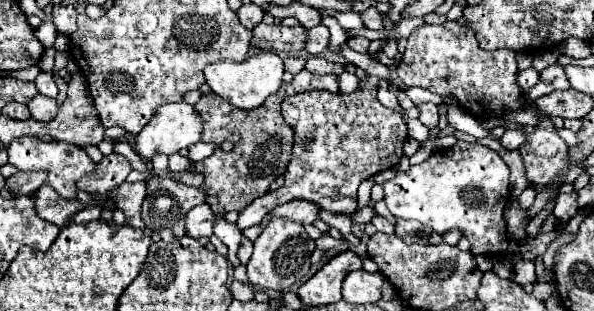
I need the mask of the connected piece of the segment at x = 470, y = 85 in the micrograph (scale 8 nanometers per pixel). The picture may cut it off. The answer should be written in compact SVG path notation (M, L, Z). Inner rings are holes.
M445 21L443 25L423 25L415 29L409 39L407 39L407 49L403 55L401 65L397 67L397 75L403 81L403 85L417 85L423 87L431 93L437 95L451 95L457 99L457 105L471 113L479 123L495 119L495 117L505 117L511 115L527 105L521 87L517 85L517 59L515 51L511 49L495 49L495 51L485 51L477 45L475 33L461 23L451 23Z

